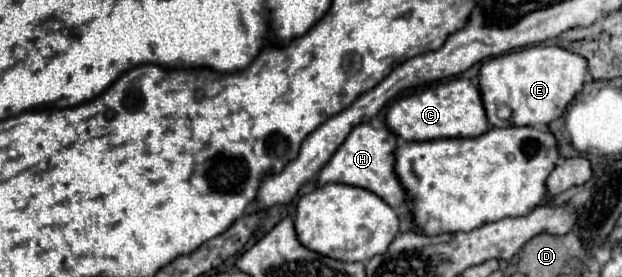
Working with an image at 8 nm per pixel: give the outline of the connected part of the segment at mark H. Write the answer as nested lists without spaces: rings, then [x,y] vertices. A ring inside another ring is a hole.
[[[357,124],[349,136],[345,138],[345,142],[337,148],[337,152],[331,156],[331,160],[323,166],[323,170],[319,172],[317,178],[317,186],[329,184],[329,182],[339,182],[339,184],[349,184],[349,186],[359,186],[365,188],[373,194],[377,194],[383,202],[387,202],[389,206],[401,206],[405,204],[405,192],[397,180],[397,176],[393,174],[393,152],[395,152],[397,144],[395,144],[395,134],[387,128],[371,128],[371,124]]]

